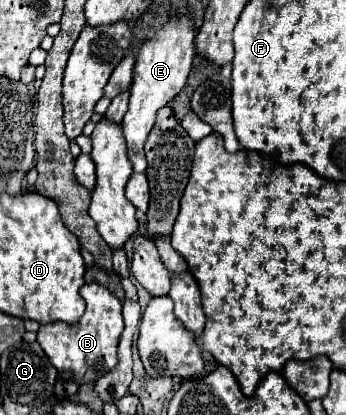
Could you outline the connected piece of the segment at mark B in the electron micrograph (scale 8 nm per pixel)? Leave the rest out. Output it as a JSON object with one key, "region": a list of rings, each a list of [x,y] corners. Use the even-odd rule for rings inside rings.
{"region":[[[92,283],[80,289],[80,295],[86,301],[86,313],[76,325],[48,323],[38,329],[38,343],[48,355],[50,363],[58,369],[58,375],[70,373],[70,381],[84,385],[98,381],[102,375],[112,371],[118,365],[118,343],[124,331],[122,321],[122,303],[102,285]]]}

